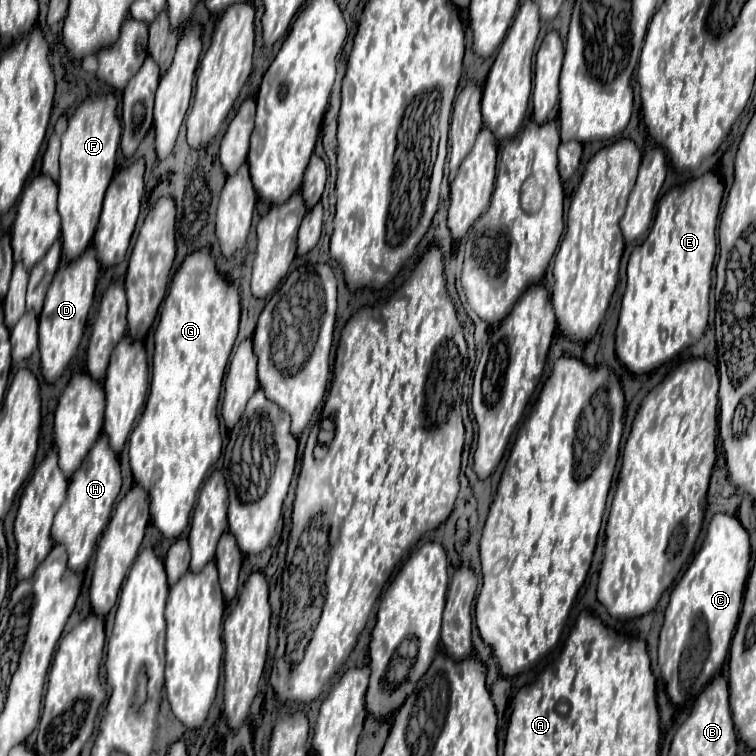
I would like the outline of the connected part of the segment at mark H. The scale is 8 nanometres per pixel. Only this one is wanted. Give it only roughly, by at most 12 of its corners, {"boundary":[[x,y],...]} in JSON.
{"boundary":[[101,434],[55,514],[53,544],[83,574],[121,490]]}

